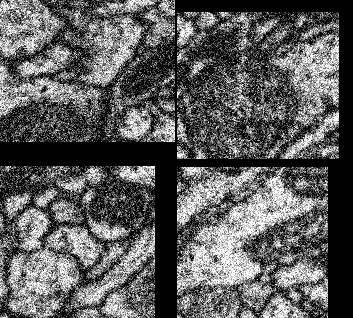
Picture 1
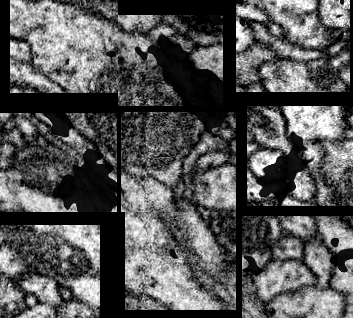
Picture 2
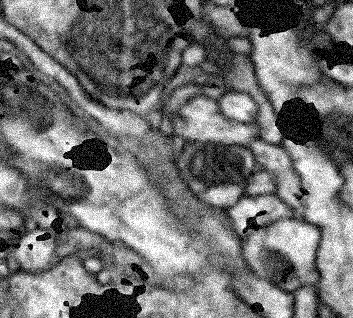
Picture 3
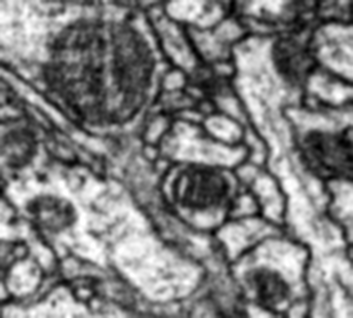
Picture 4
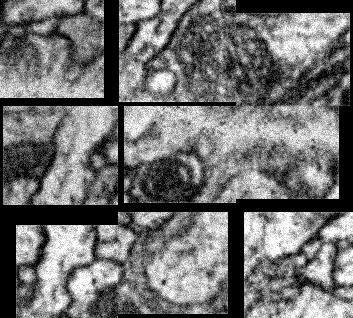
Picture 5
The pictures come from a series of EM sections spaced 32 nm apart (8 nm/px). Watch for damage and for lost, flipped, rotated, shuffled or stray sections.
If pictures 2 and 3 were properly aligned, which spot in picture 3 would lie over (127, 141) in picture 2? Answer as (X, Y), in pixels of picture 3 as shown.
(104, 74)

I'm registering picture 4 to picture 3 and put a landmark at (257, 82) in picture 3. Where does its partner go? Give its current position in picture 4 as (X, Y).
(239, 104)

